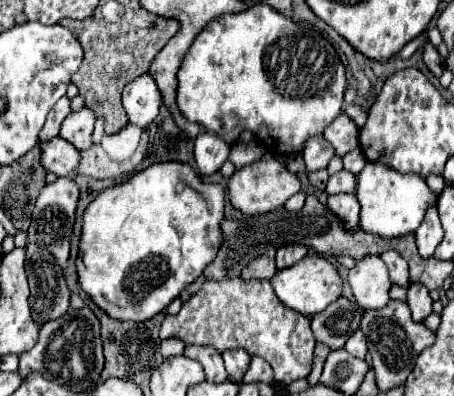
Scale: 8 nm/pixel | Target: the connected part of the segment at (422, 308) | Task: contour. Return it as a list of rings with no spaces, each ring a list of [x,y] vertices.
[[[419,282],[409,284],[407,304],[411,308],[411,314],[413,314],[415,322],[423,322],[433,312],[433,300],[429,296],[429,290]]]

